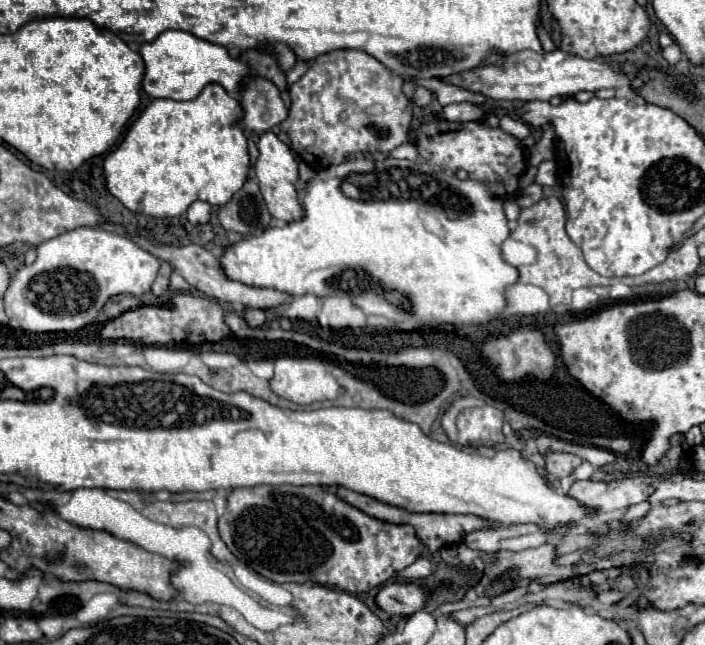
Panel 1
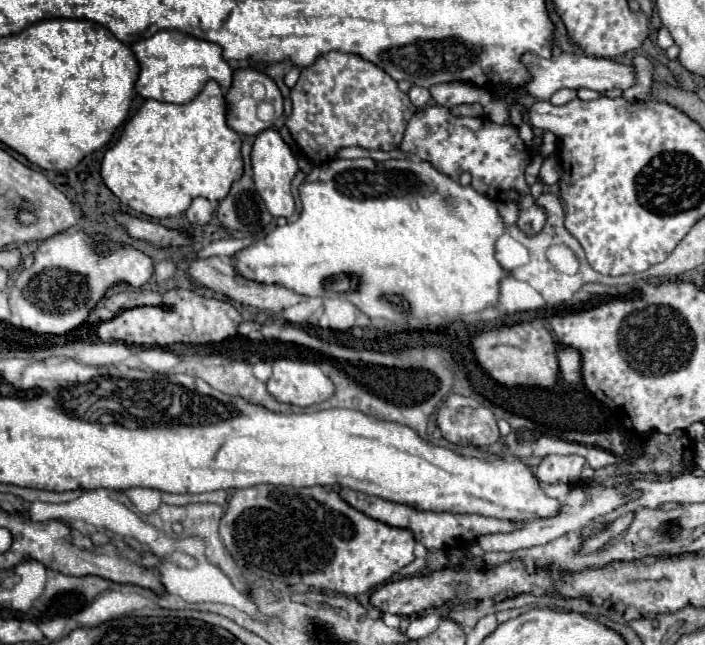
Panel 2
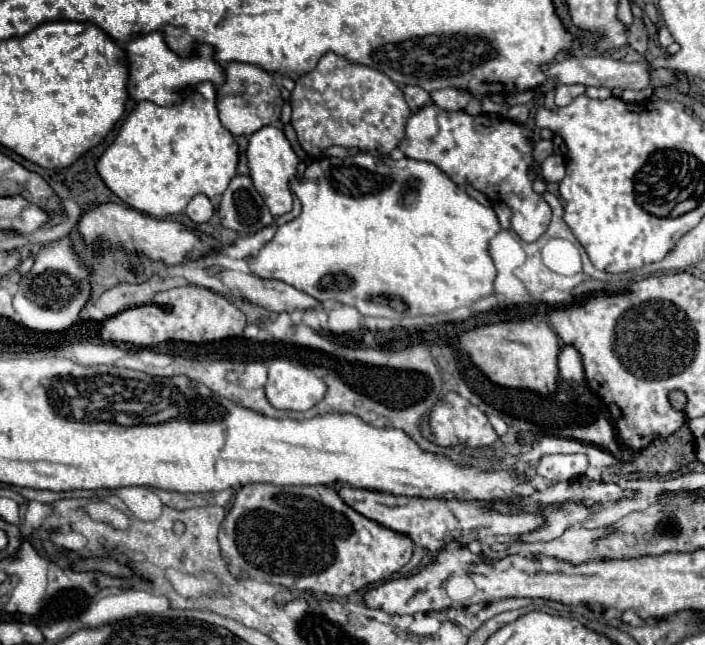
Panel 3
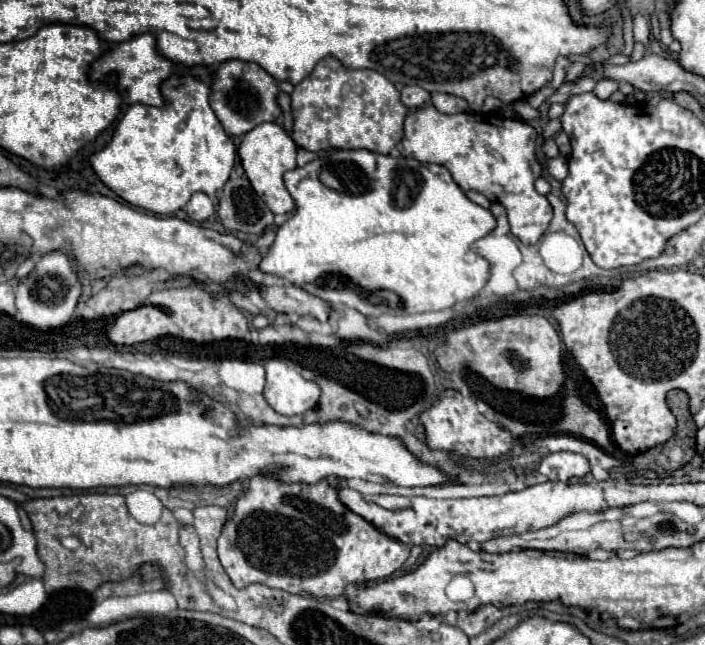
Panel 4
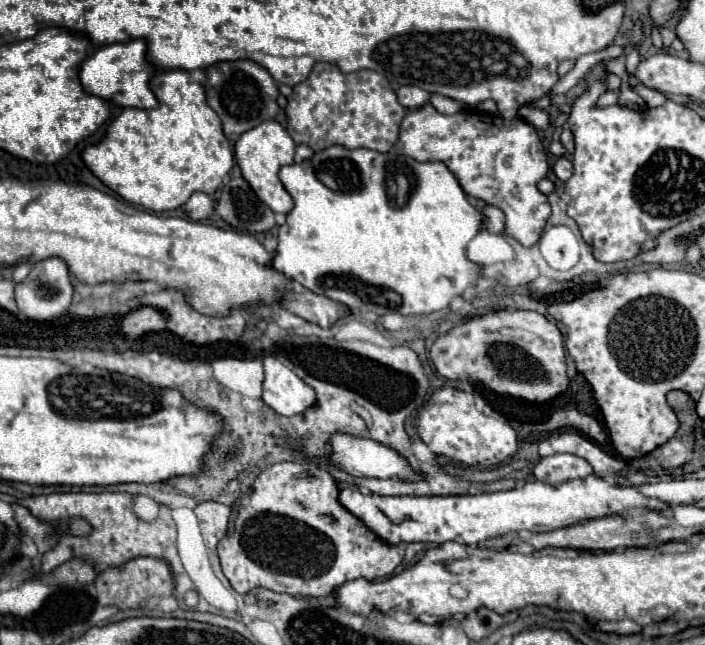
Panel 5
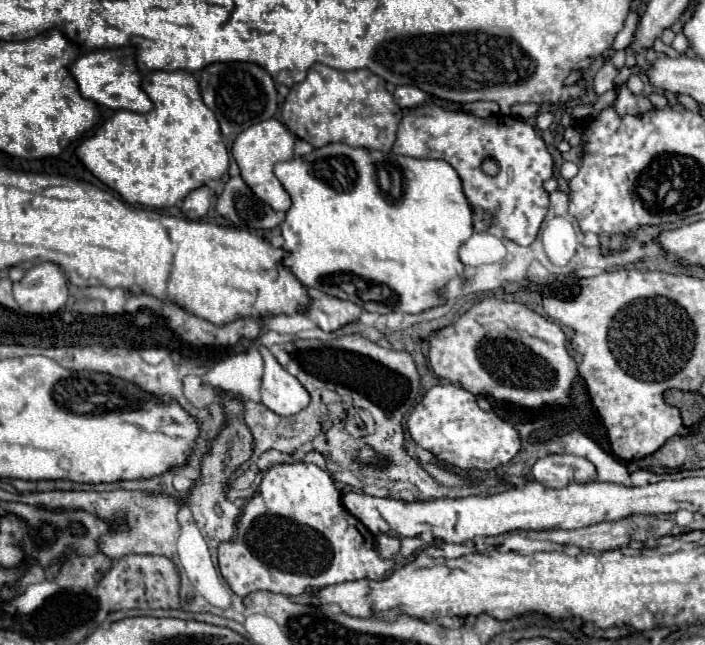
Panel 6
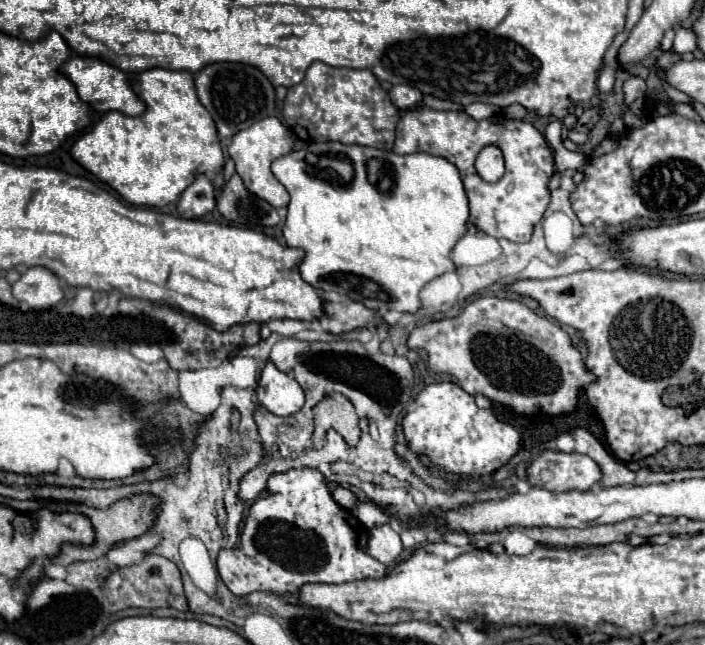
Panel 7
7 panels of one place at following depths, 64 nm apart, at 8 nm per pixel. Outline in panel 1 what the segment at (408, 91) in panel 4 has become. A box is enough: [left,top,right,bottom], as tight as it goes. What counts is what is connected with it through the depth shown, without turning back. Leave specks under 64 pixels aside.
[412,86,432,108]

